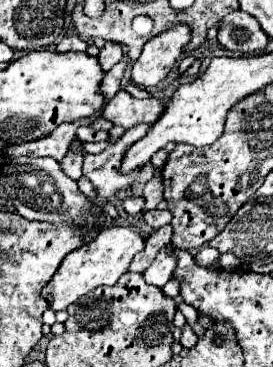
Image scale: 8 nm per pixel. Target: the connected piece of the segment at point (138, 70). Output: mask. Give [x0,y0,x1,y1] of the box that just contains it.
[132,25,190,87]

